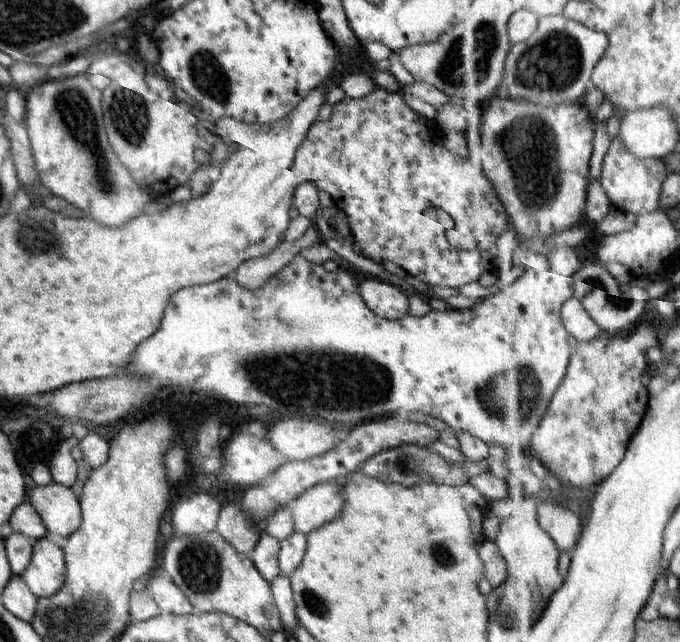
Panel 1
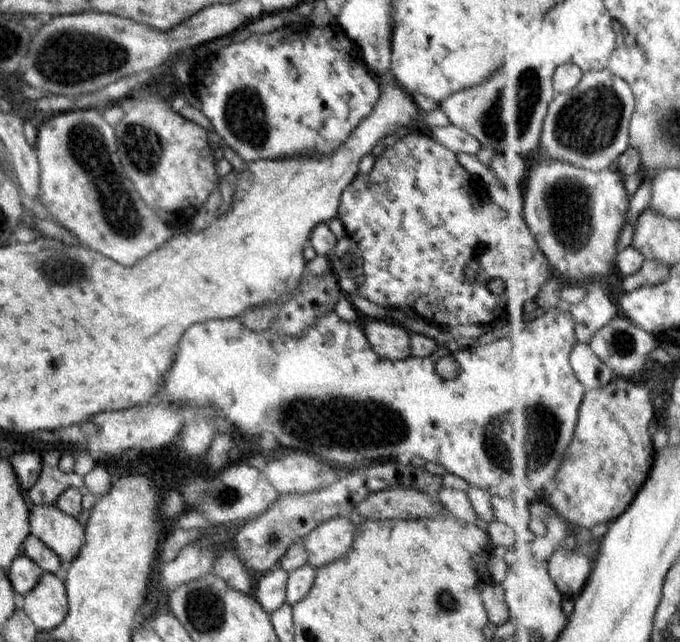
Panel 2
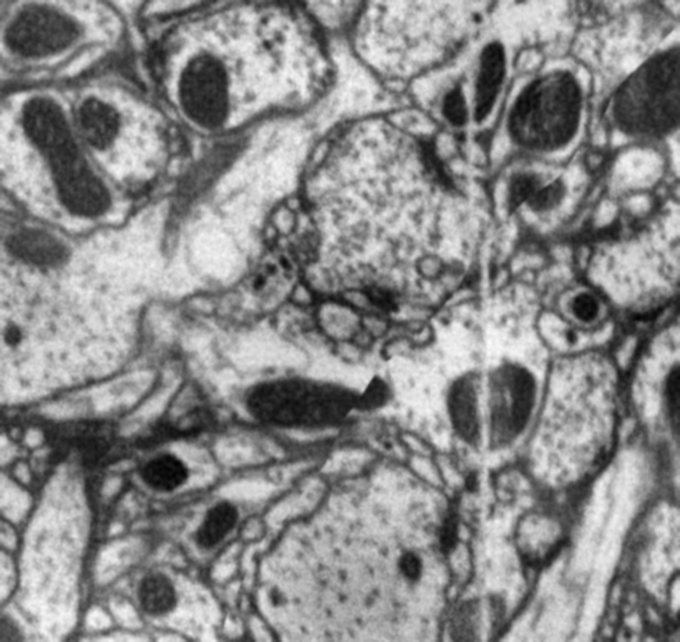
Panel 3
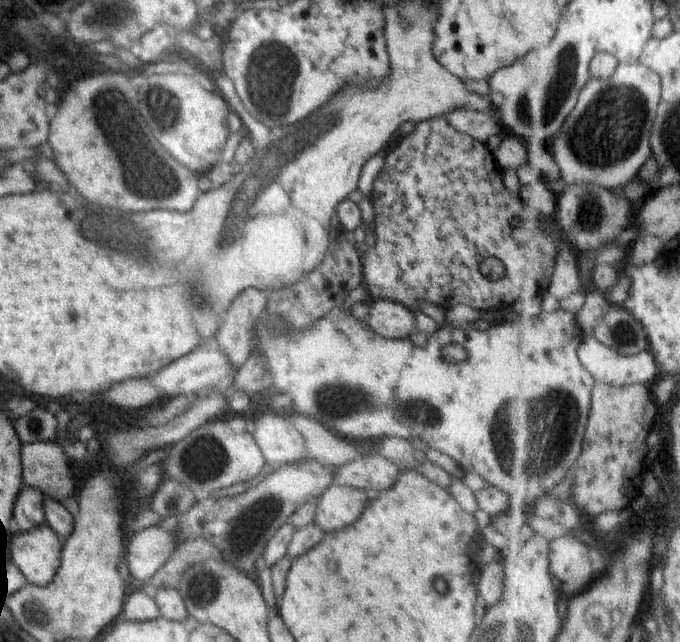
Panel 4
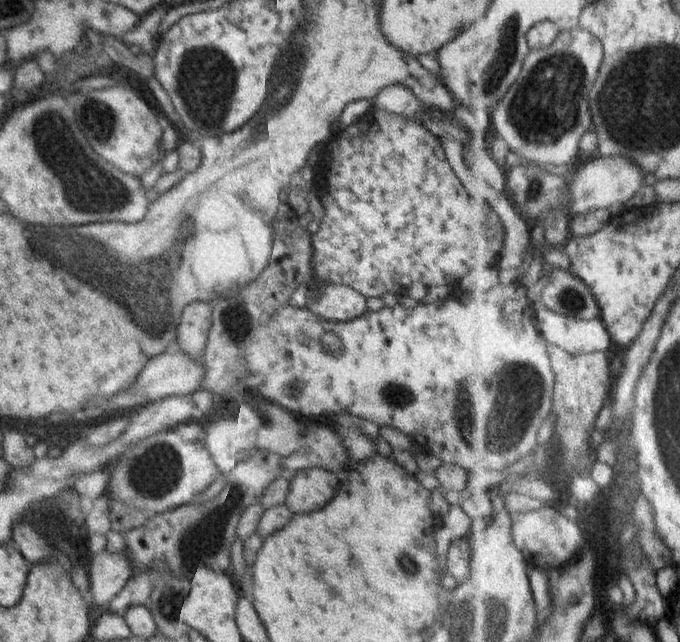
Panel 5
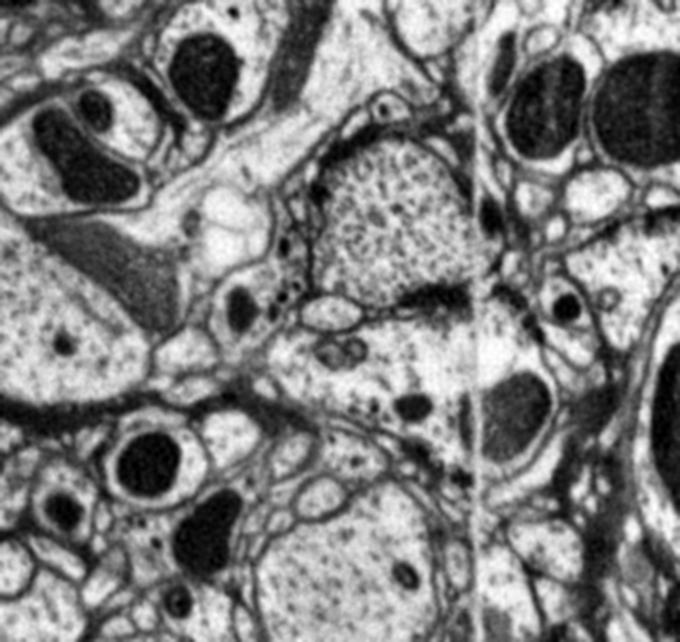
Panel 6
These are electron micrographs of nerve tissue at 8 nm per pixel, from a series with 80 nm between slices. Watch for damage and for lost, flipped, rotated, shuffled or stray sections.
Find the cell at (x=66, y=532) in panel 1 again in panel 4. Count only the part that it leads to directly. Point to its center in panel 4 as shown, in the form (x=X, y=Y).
(x=45, y=466)

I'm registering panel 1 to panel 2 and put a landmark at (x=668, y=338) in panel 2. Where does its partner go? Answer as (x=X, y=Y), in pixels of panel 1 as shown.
(x=633, y=280)

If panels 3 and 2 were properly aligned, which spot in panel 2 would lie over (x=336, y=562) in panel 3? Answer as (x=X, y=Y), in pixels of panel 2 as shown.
(x=374, y=601)

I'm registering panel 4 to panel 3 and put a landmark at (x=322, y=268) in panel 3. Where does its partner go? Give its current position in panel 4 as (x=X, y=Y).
(x=381, y=265)

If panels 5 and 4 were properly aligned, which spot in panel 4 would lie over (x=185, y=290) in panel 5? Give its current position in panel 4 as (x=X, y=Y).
(x=237, y=279)

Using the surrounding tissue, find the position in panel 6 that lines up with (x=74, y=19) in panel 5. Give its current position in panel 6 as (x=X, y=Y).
(x=75, y=9)

